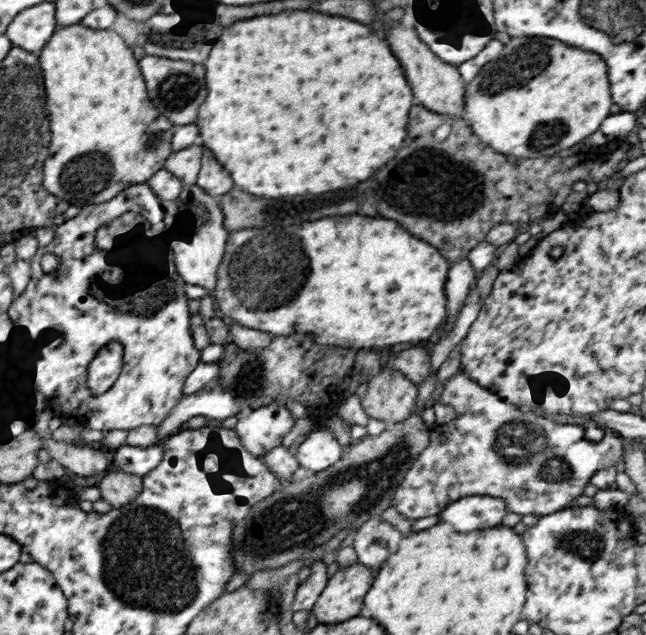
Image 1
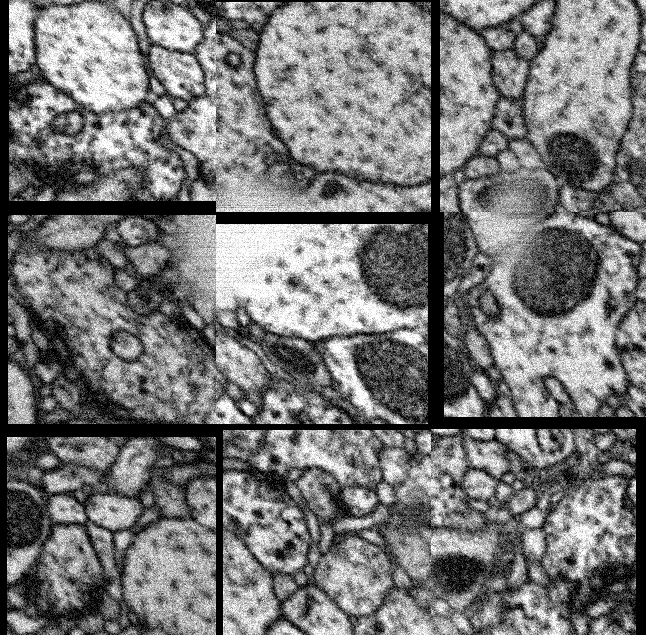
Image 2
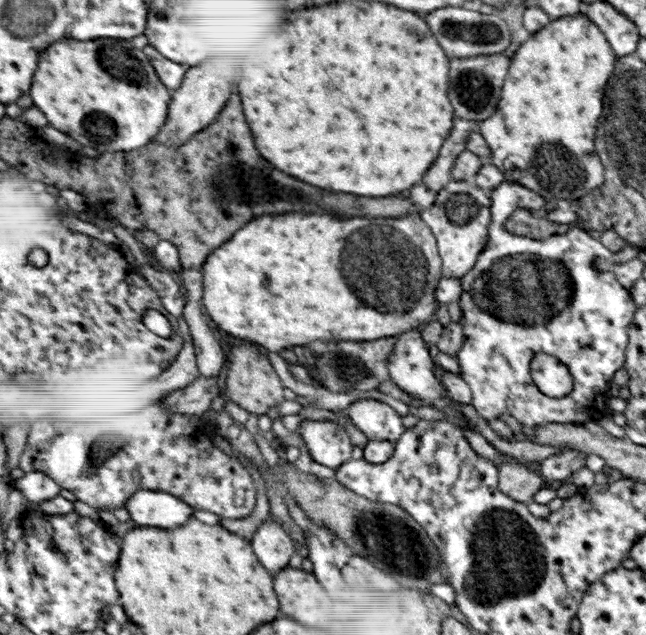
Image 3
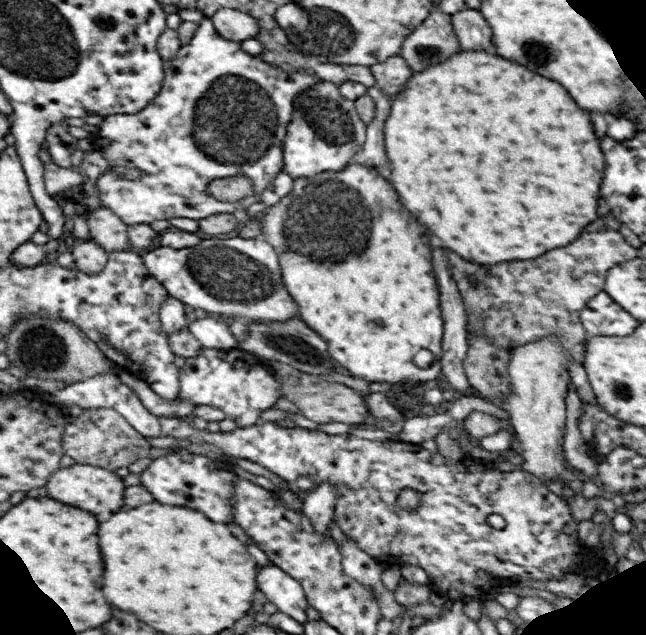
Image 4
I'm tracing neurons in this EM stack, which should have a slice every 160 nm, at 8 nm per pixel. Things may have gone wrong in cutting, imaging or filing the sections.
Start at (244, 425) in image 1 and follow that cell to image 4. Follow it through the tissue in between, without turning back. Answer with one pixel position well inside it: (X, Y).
(210, 333)

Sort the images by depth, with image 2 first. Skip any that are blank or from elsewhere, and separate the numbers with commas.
2, 4, 3, 1

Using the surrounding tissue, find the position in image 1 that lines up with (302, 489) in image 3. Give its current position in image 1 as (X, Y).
(343, 489)

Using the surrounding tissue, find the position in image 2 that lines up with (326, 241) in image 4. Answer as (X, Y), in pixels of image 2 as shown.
(382, 284)

